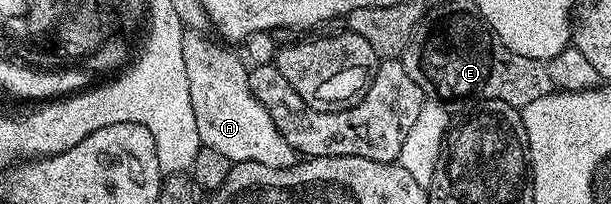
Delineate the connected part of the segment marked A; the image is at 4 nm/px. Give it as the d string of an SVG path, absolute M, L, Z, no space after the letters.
M187 30L184 37L184 69L188 69L188 93L192 97L192 113L196 113L196 133L200 133L200 141L204 147L208 149L216 149L216 153L224 153L224 157L230 159L231 164L243 163L244 161L256 161L263 163L269 167L290 167L296 162L296 152L292 149L292 145L288 145L288 141L284 141L284 137L276 129L276 125L272 121L272 117L268 115L268 109L264 109L264 105L260 103L252 93L250 88L250 73L247 64L242 64L242 59L234 51L225 51L218 44L213 43L207 36L200 31Z

